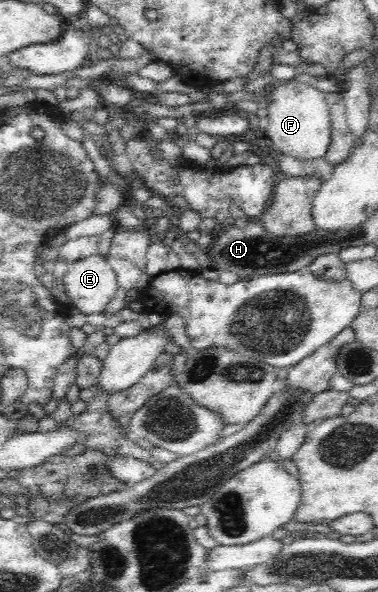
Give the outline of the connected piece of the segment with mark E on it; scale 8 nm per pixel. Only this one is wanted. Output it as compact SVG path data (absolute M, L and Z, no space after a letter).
M100 254L68 266L63 285L72 305L88 316L103 313L119 288L110 260Z

